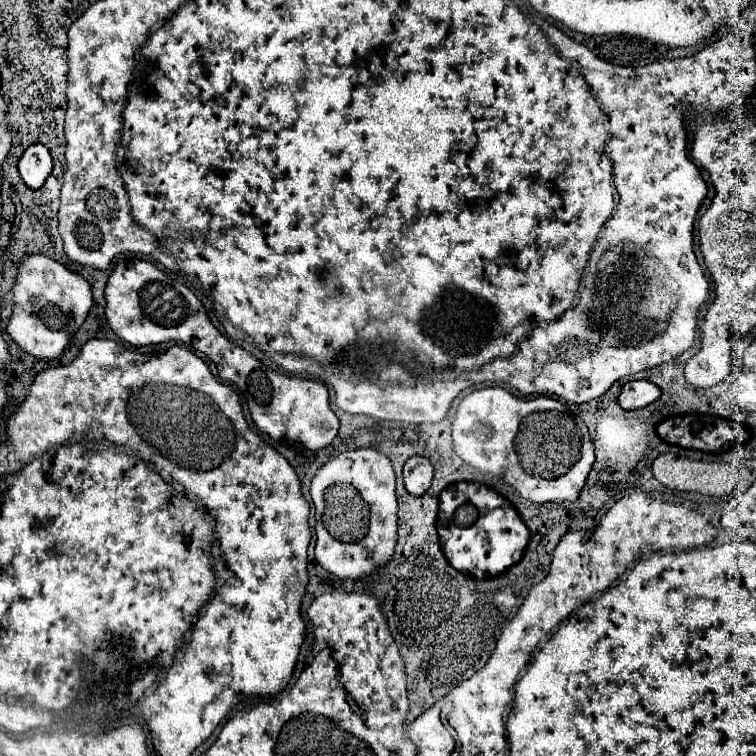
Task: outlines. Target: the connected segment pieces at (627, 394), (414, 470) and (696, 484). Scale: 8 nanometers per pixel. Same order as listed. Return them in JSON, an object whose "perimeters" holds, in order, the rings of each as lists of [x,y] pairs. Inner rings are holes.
{"perimeters":[[[[633,380],[623,384],[619,394],[619,404],[623,410],[637,410],[645,408],[661,396],[661,390],[647,380]]],[[[411,456],[403,468],[405,488],[413,496],[423,496],[433,480],[433,466],[425,456]]],[[[661,454],[653,460],[653,476],[667,488],[673,490],[683,490],[683,492],[697,492],[705,496],[727,496],[735,490],[737,486],[737,470],[731,464],[721,464],[721,462],[705,462],[705,460],[689,460],[685,456],[675,456],[675,454]]]]}

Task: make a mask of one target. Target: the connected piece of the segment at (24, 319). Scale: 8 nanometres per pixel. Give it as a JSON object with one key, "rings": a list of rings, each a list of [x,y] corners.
{"rings":[[[31,254],[19,264],[13,294],[15,306],[7,324],[7,332],[21,350],[37,358],[59,358],[93,306],[89,282],[43,254]]]}

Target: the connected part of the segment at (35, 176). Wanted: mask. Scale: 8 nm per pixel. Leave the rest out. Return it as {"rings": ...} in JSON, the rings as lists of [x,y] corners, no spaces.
{"rings":[[[33,144],[33,146],[29,146],[25,150],[25,154],[21,156],[17,168],[19,168],[19,174],[21,174],[23,182],[29,188],[37,190],[37,188],[41,188],[45,184],[47,176],[51,174],[51,170],[53,170],[53,158],[51,158],[47,146]]]}

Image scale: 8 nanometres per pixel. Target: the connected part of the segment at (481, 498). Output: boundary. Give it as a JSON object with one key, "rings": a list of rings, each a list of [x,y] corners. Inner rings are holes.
{"rings":[[[457,482],[453,486],[447,486],[441,492],[437,532],[441,538],[443,554],[447,556],[449,564],[455,570],[469,574],[471,578],[487,578],[487,576],[497,576],[505,572],[509,566],[517,564],[523,558],[525,546],[529,544],[529,528],[523,524],[513,504],[503,496],[495,494],[495,490],[491,490],[489,486],[479,482]],[[465,502],[481,504],[479,520],[469,528],[461,528],[453,524],[455,508]]]}

